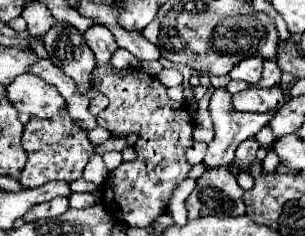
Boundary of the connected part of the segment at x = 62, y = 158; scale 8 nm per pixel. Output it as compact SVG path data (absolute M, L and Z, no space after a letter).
M60 111L58 117L54 119L38 119L32 117L22 133L22 147L28 153L28 161L26 167L22 169L22 177L20 177L20 185L24 189L32 189L32 187L40 187L48 181L76 181L82 177L84 165L88 163L88 159L92 157L92 153L104 153L104 151L122 151L124 147L130 147L130 143L126 139L114 139L110 137L104 145L94 147L88 141L88 135L84 129L76 127L74 121L68 117L68 111Z

